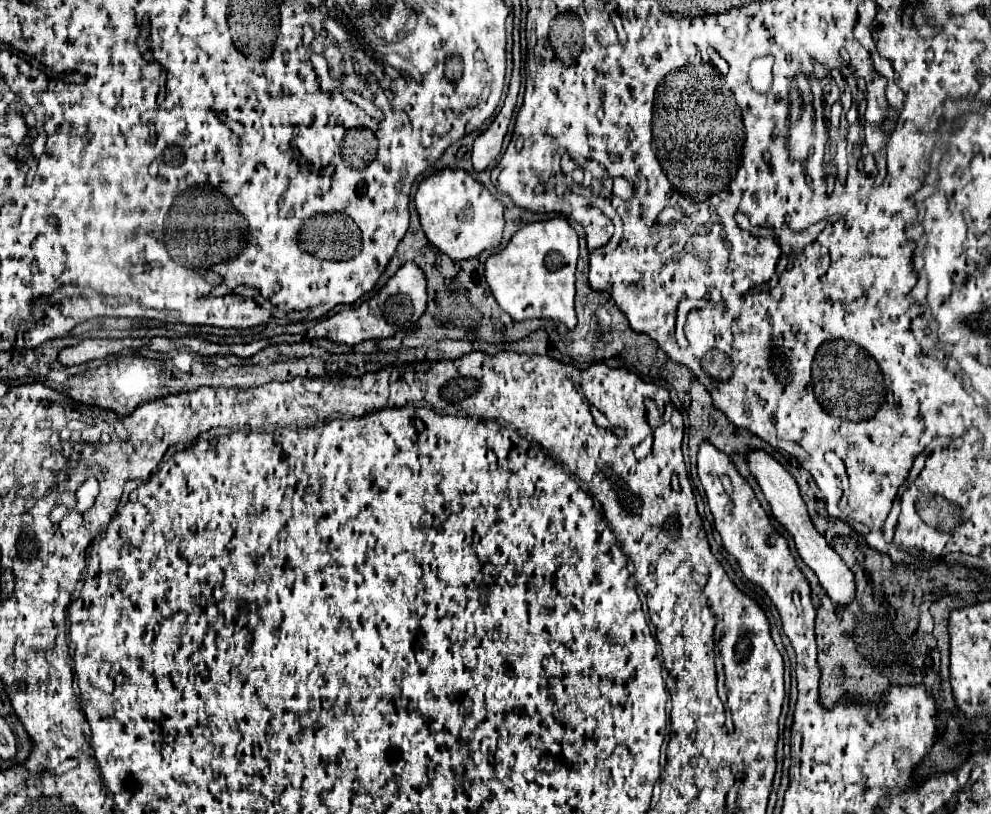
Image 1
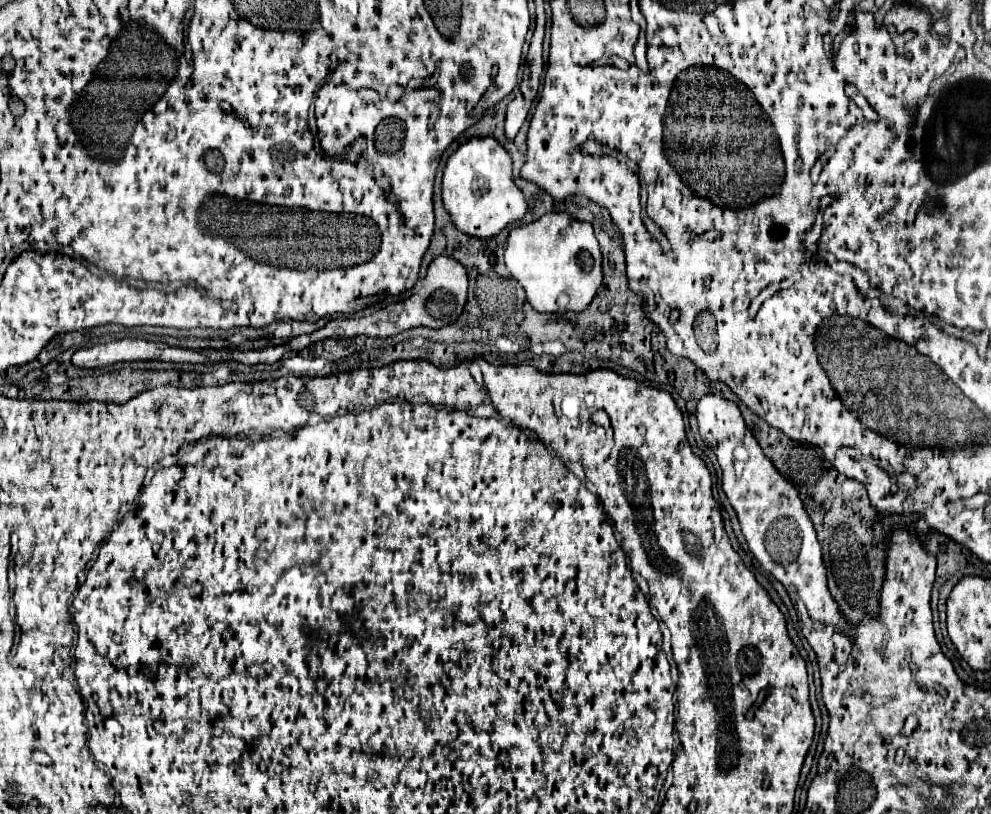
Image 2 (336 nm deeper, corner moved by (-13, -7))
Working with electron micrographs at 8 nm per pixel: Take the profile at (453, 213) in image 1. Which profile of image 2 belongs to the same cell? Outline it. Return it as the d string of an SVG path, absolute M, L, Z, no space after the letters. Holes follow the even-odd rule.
M476 136L448 158L442 180L442 198L458 230L474 238L496 236L508 222L522 220L528 208L522 190L514 184L512 156L494 136Z

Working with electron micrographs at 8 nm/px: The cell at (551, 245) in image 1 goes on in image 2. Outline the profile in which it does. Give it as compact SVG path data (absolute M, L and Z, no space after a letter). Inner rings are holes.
M548 212L540 220L522 224L510 230L508 242L506 242L506 254L504 254L506 266L510 270L510 276L518 280L518 284L526 290L528 302L538 312L582 312L590 306L590 302L596 296L598 286L602 284L602 252L598 246L598 240L594 236L594 228L588 222L580 222L568 214L562 212ZM566 294L568 304L560 306L558 298Z

